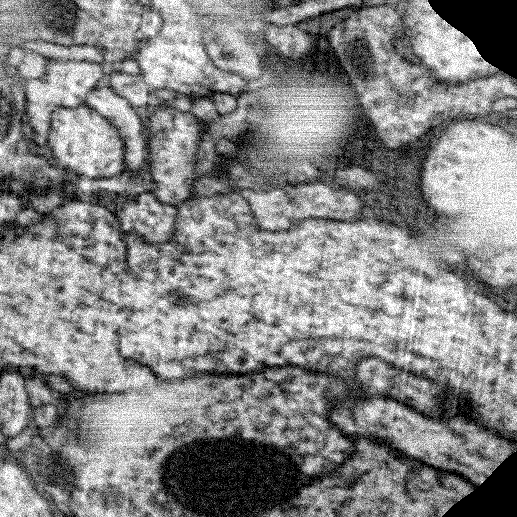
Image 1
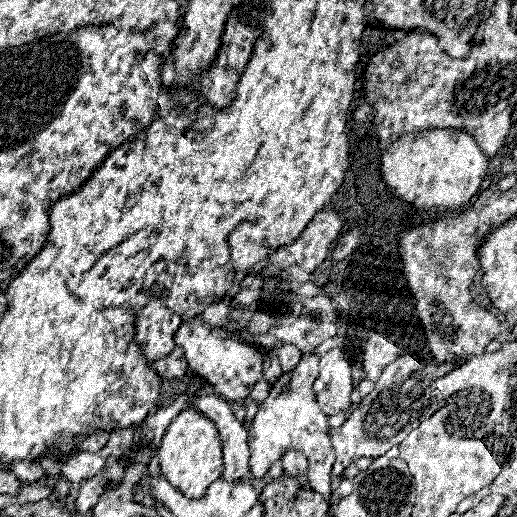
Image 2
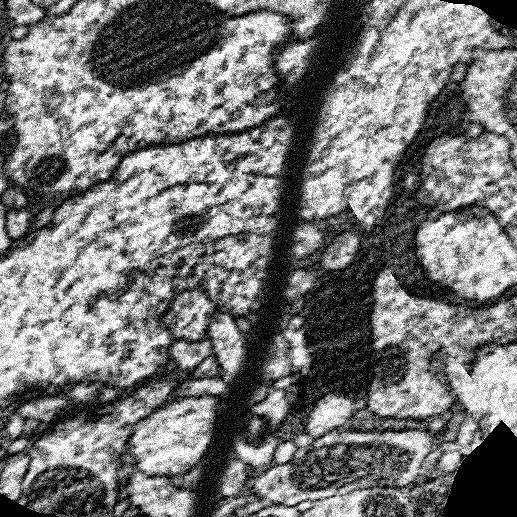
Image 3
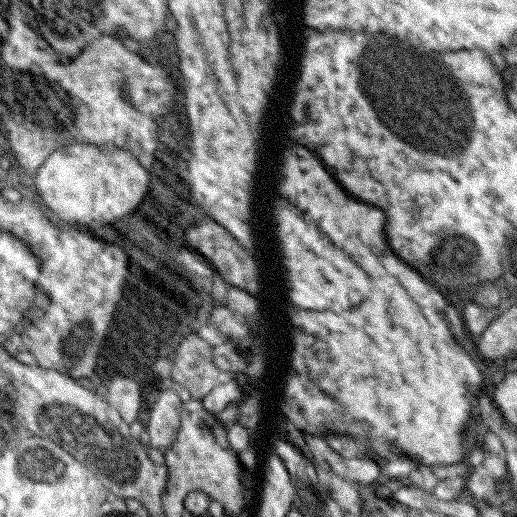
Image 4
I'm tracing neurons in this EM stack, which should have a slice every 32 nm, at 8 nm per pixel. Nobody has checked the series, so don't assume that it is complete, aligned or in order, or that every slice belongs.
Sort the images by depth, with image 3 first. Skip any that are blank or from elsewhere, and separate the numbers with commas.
3, 1, 2, 4

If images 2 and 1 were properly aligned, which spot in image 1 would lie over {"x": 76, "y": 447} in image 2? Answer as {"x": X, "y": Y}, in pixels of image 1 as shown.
{"x": 9, "y": 229}

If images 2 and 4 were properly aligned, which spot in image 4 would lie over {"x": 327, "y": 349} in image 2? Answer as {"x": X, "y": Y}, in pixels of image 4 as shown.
{"x": 176, "y": 391}

